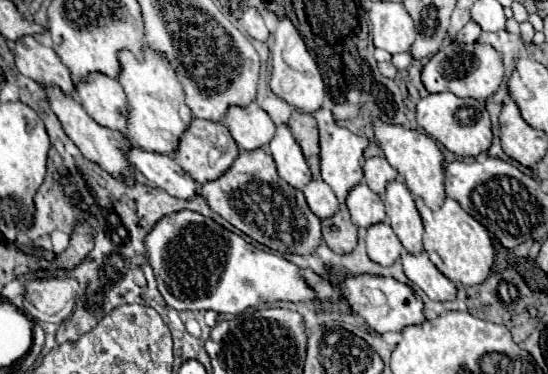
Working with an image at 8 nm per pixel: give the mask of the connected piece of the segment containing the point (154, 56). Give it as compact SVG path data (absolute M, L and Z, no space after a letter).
M149 46L143 48L143 60L135 58L129 50L119 50L119 82L127 96L129 116L127 116L127 140L133 146L143 146L143 150L159 150L161 154L173 154L183 130L191 122L191 110L185 104L185 92L177 80L175 70L163 52Z

